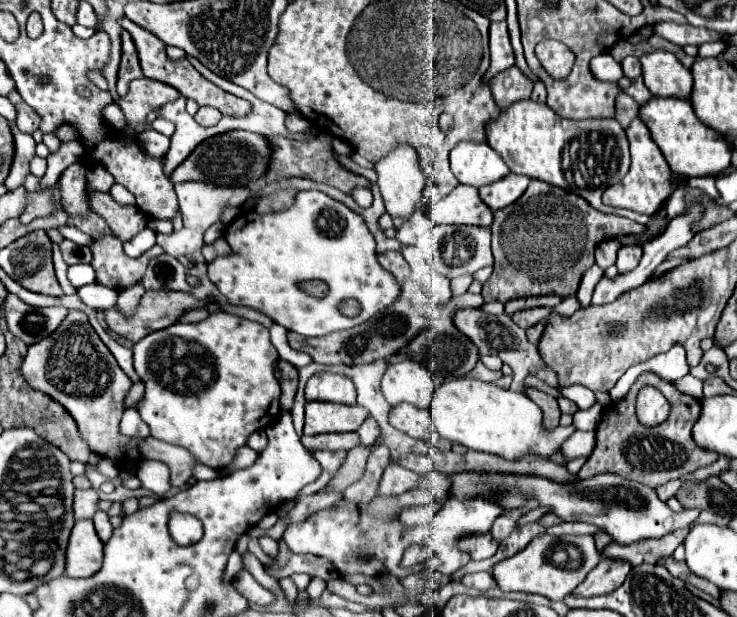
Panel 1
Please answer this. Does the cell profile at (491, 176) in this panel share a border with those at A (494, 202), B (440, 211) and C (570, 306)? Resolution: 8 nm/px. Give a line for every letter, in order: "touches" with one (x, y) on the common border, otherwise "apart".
A: touches (495, 180)
B: touches (468, 185)
C: apart

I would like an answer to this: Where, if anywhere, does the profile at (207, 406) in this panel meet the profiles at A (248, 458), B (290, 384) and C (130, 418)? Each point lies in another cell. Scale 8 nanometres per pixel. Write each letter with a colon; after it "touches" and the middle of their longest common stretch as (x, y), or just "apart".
A: touches (235, 454)
B: touches (279, 384)
C: touches (143, 420)

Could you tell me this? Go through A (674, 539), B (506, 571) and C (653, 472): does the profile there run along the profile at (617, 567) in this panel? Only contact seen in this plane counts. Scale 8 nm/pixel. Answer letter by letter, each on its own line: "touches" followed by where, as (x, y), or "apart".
A: touches (618, 559)
B: touches (587, 574)
C: apart

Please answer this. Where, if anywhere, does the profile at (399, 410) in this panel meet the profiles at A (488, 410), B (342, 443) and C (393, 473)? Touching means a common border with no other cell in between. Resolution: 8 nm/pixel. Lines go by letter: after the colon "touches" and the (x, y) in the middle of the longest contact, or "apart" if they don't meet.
A: touches (435, 429)
B: apart
C: apart

